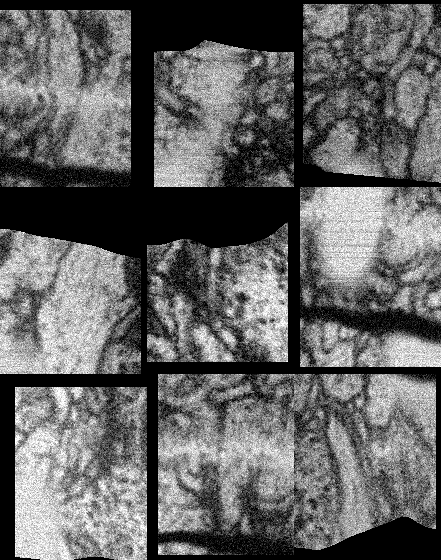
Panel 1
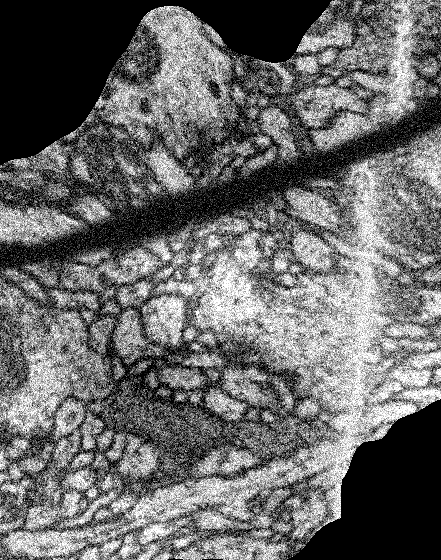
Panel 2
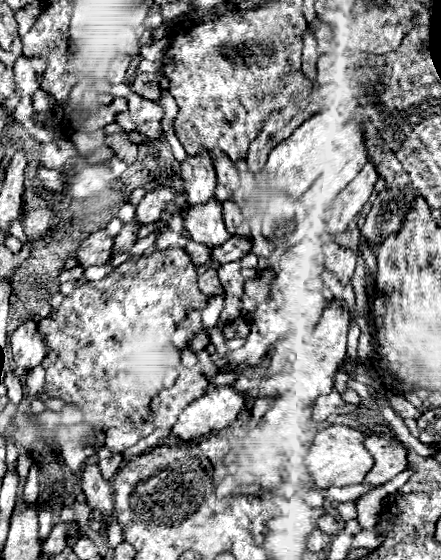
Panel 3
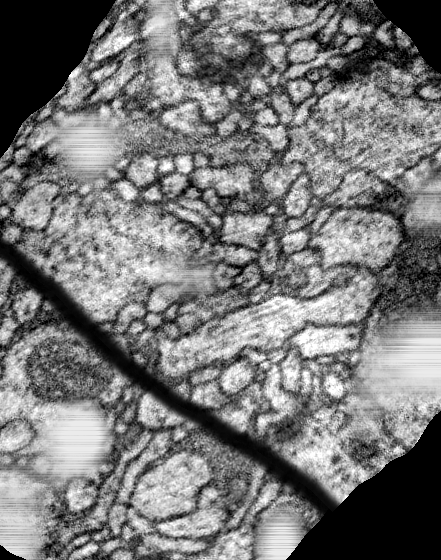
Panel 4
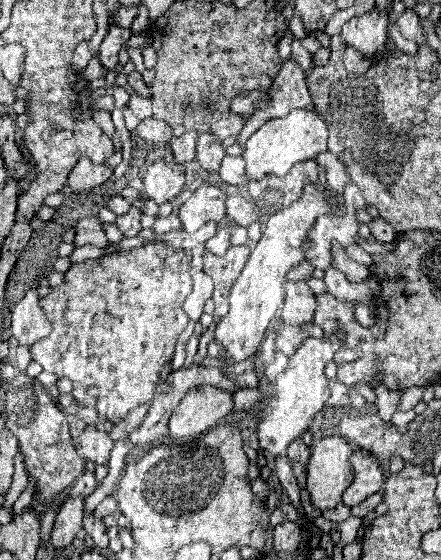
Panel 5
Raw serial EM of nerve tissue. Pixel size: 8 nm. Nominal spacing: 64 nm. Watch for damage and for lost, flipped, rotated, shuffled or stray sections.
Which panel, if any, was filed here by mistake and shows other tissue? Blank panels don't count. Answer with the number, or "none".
1

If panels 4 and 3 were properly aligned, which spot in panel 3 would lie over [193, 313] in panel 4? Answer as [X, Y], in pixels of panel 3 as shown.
[232, 315]

